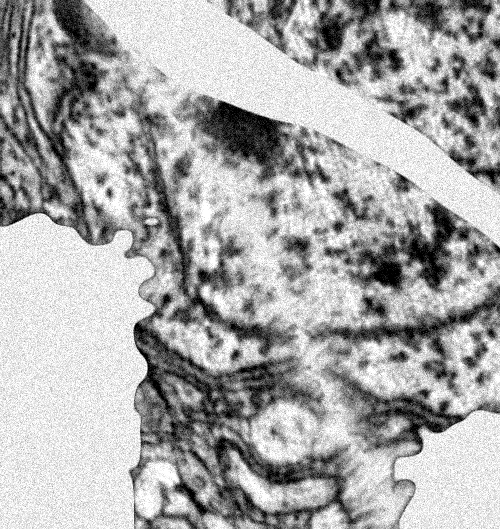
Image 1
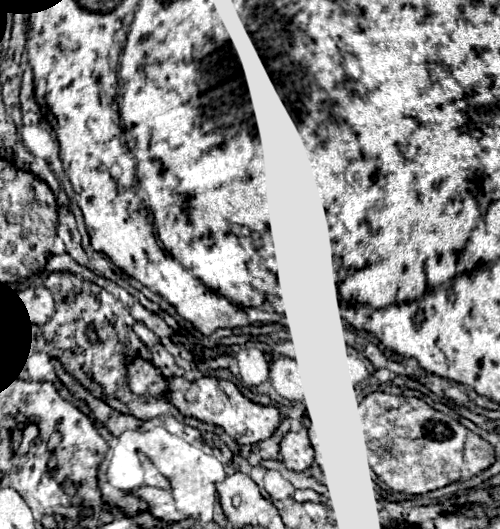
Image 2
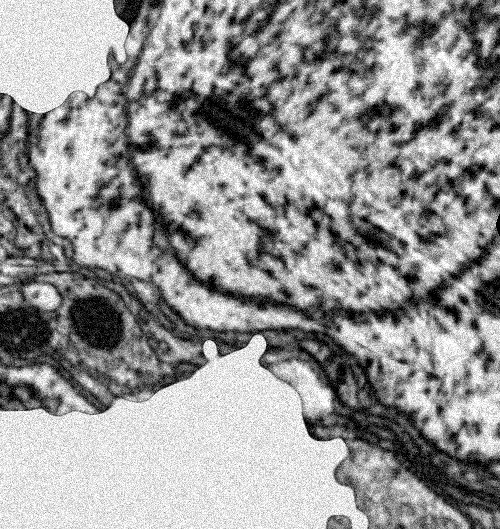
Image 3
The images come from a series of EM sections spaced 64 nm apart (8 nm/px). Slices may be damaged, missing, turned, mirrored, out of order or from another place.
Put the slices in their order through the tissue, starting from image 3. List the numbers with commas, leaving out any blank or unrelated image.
3, 1, 2

